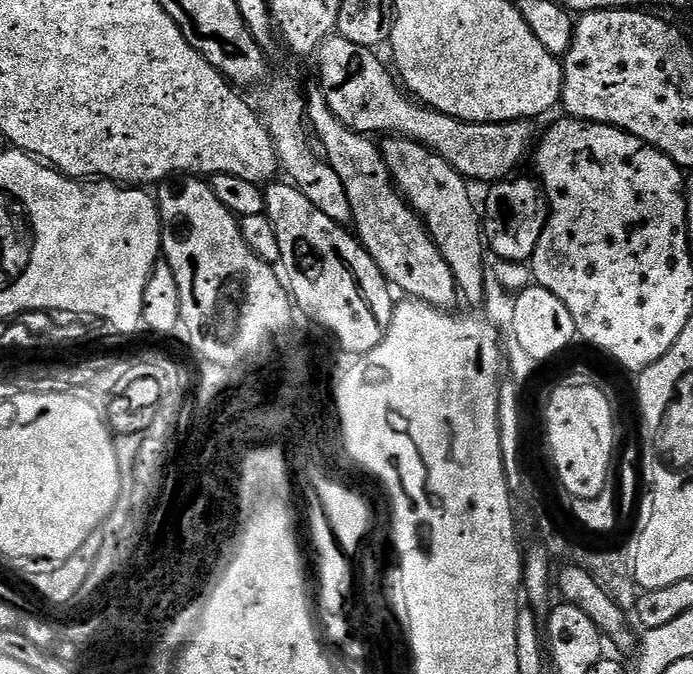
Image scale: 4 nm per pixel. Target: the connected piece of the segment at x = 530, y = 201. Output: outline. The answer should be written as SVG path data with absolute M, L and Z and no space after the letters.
M516 179L502 180L489 187L492 189L489 190L484 204L482 200L482 235L491 255L493 252L497 261L509 260L523 264L531 261L538 246L538 238L542 238L550 209L543 184L535 179Z

